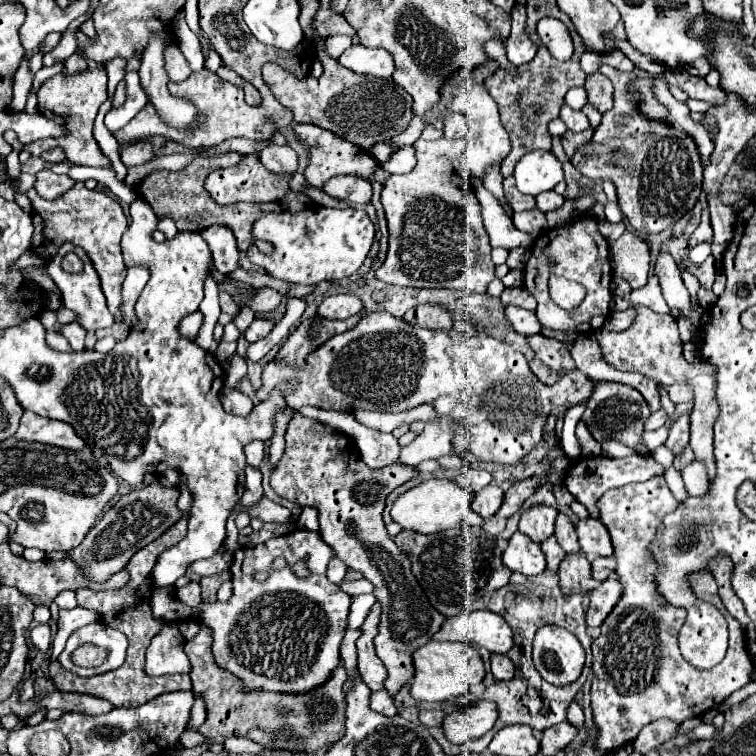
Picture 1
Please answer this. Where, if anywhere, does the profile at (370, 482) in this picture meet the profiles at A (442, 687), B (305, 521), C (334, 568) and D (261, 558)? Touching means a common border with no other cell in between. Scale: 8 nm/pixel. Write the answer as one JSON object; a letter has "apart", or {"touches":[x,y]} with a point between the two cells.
{"A":{"touches":[412,656]},"B":{"touches":[318,513]},"C":{"touches":[342,561]},"D":{"touches":[327,542]}}

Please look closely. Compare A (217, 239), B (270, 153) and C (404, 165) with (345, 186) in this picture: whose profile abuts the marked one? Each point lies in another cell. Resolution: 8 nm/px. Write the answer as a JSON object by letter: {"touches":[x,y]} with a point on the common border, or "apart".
{"A":"apart","B":"apart","C":"apart"}

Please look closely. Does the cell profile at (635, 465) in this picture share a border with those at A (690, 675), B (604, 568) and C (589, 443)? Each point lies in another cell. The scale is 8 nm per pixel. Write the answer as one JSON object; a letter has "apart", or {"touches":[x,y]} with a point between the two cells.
{"A":{"touches":[622,485]},"B":"apart","C":{"touches":[590,456]}}

